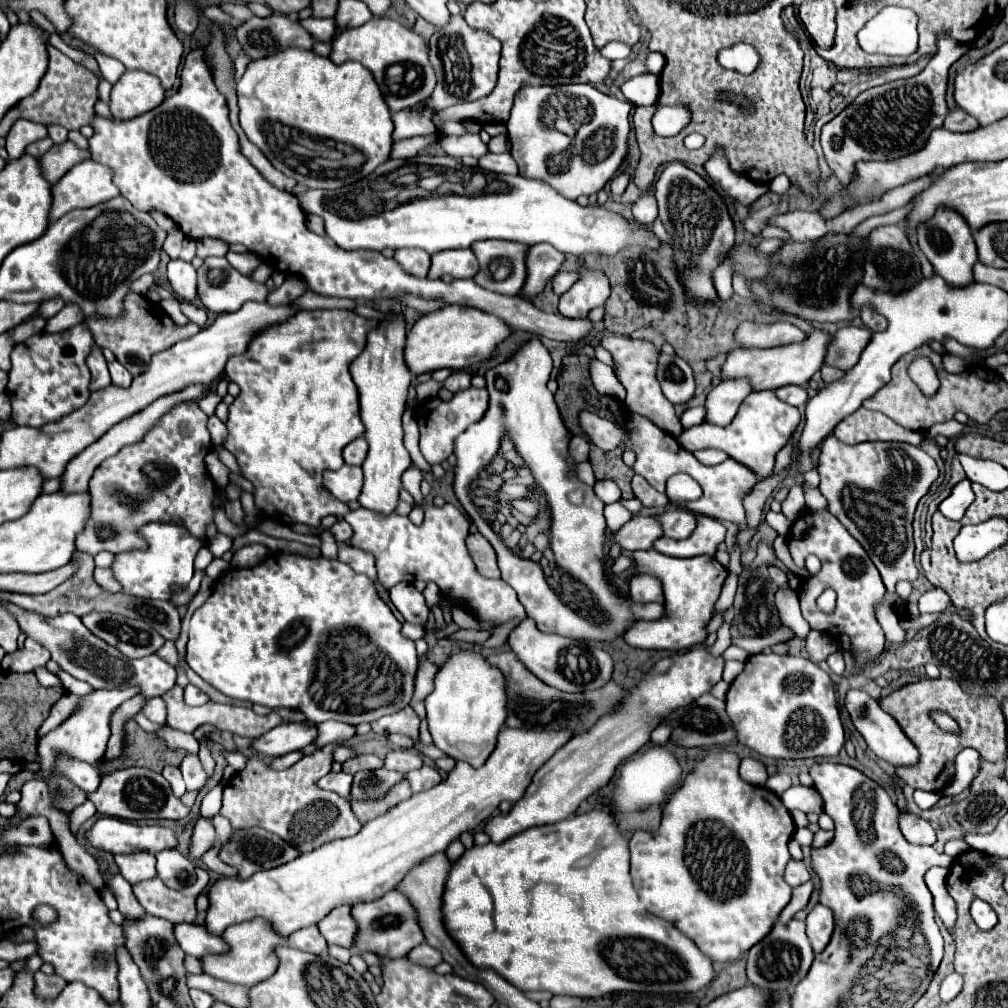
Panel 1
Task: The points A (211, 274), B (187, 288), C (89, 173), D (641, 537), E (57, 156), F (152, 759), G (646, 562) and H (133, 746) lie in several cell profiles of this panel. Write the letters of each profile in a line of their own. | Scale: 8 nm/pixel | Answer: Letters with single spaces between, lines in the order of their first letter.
A
B
C
D
E
F H
G

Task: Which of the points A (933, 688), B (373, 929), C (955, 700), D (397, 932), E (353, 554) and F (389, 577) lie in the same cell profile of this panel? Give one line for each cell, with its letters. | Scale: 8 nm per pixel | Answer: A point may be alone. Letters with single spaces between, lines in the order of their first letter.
A C
B D
E
F

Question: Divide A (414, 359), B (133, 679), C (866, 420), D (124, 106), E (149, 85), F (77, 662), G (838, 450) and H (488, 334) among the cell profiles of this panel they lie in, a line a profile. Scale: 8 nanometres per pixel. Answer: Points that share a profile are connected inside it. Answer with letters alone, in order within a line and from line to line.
A H
B F
C
D E
G

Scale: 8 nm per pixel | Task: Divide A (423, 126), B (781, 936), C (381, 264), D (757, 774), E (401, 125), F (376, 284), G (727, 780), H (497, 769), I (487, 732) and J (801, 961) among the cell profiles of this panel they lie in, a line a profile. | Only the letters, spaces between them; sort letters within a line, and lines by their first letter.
A E
B J
C F
D
G
H
I

